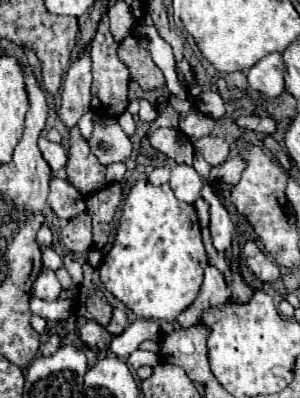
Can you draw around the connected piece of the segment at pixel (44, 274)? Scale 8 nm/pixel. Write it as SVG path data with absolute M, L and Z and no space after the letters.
M42 268L38 278L32 284L32 296L42 298L42 300L56 300L62 292L62 286L56 278L56 272L50 268Z

